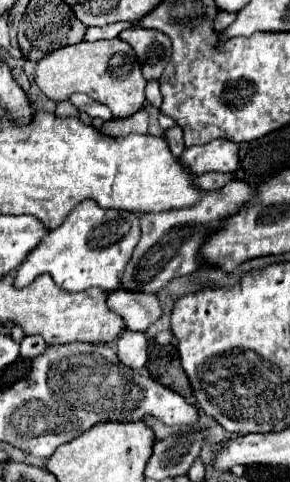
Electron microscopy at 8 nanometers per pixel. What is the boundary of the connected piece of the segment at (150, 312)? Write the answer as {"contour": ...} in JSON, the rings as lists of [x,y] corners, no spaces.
{"contour":[[[117,290],[109,294],[109,308],[121,314],[129,330],[145,332],[163,314],[163,306],[155,294]]]}

